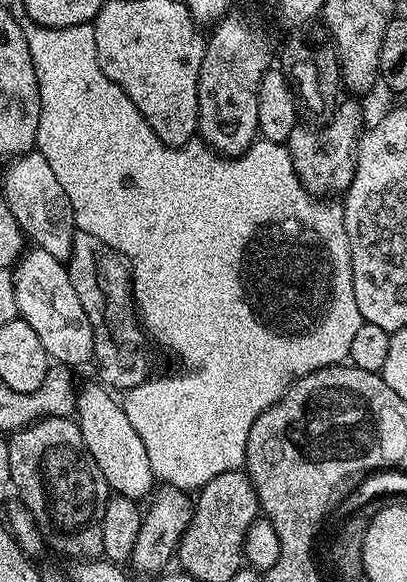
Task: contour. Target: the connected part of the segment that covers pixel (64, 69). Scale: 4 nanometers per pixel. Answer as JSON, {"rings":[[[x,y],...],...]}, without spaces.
{"rings":[[[29,21],[24,24],[24,28],[41,98],[36,150],[40,151],[47,165],[51,165],[59,185],[63,185],[63,194],[69,202],[76,230],[91,233],[91,237],[99,237],[99,241],[124,255],[131,264],[133,302],[140,326],[147,332],[148,338],[152,342],[154,339],[159,346],[166,347],[171,354],[177,355],[178,361],[185,366],[185,372],[174,379],[150,377],[144,383],[124,392],[123,406],[127,421],[135,425],[135,433],[139,433],[143,449],[147,449],[154,480],[177,487],[186,493],[196,492],[203,485],[207,485],[211,477],[244,468],[247,433],[251,433],[251,425],[255,425],[255,421],[266,409],[285,396],[285,392],[292,388],[298,377],[309,375],[320,367],[336,367],[348,360],[351,340],[363,320],[359,305],[355,301],[355,285],[351,281],[351,253],[343,221],[343,206],[340,202],[322,201],[318,196],[309,194],[291,165],[289,148],[285,143],[272,143],[261,137],[242,155],[232,157],[219,155],[200,141],[186,143],[183,147],[165,147],[163,141],[159,141],[155,129],[147,125],[143,113],[135,109],[135,101],[131,101],[127,93],[123,93],[123,89],[119,89],[115,81],[108,79],[103,69],[99,69],[92,23],[56,28],[43,27]]]}

